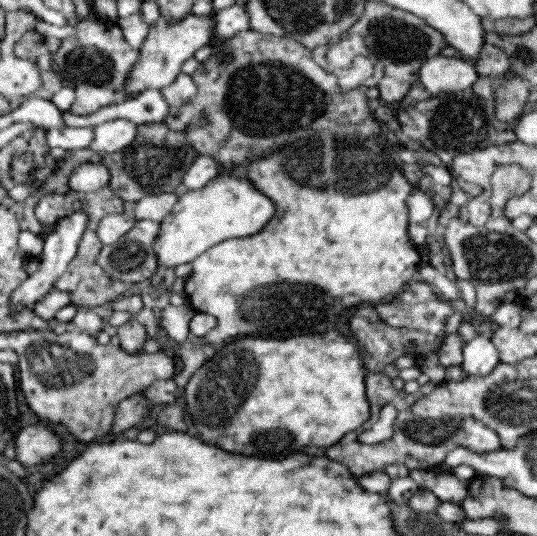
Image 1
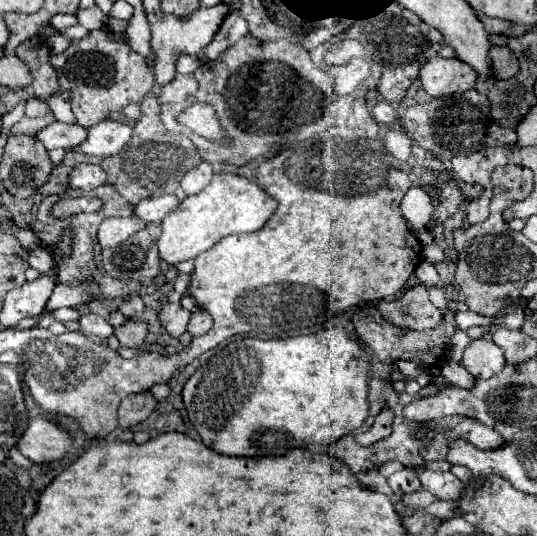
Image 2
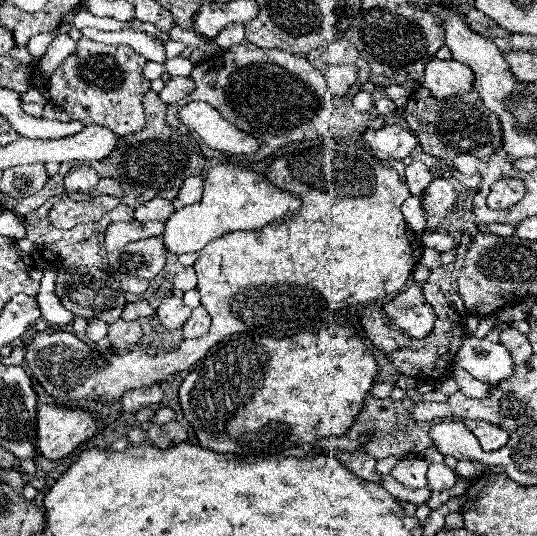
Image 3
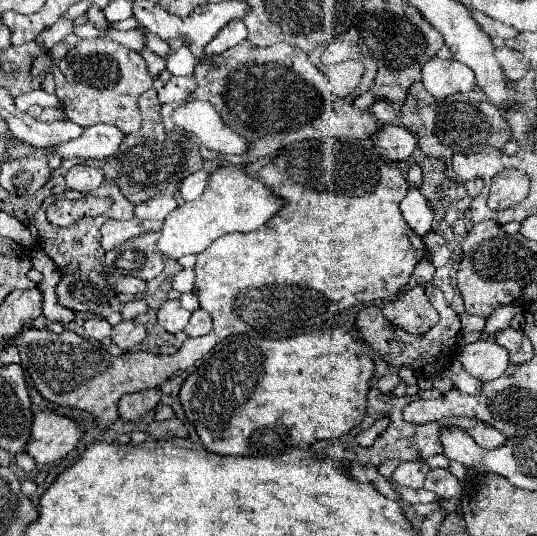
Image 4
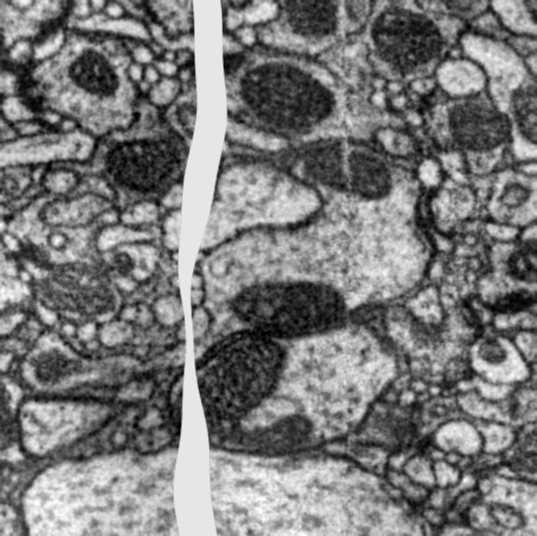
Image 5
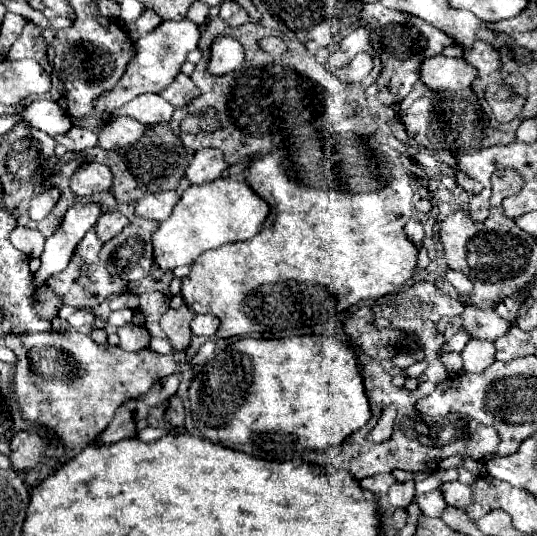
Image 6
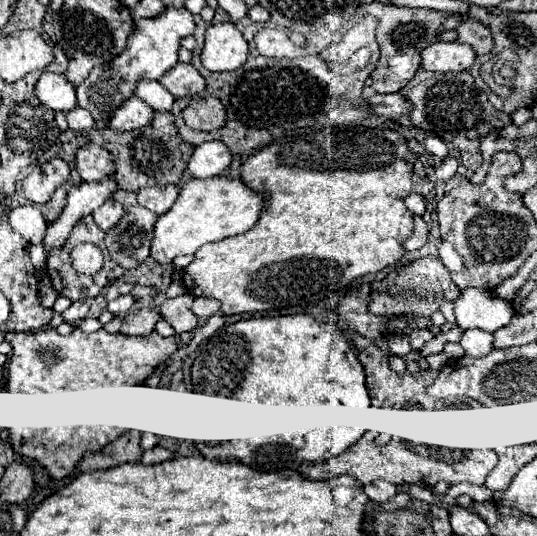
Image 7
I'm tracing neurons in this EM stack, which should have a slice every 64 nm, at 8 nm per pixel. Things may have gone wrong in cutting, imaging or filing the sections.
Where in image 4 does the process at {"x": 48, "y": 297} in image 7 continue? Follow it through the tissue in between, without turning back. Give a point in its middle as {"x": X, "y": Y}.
{"x": 88, "y": 291}

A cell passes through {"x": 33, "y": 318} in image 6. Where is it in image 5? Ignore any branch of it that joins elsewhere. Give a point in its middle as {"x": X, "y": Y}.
{"x": 0, "y": 289}

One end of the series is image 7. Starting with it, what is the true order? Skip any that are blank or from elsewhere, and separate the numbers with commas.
7, 6, 1, 2, 4, 3, 5

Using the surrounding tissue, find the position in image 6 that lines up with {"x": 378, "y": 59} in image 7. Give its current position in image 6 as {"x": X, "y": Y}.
{"x": 378, "y": 62}

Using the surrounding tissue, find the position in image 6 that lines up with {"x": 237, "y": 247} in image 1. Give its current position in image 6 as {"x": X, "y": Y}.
{"x": 237, "y": 247}

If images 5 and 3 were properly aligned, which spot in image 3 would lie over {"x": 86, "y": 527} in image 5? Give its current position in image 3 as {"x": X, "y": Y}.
{"x": 112, "y": 527}

